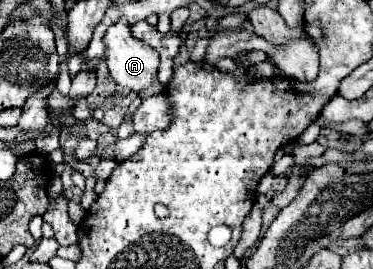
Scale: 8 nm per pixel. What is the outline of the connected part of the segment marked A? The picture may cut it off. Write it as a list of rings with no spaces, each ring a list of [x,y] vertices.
[[[120,17],[114,25],[108,27],[108,31],[104,33],[104,43],[106,43],[106,65],[110,69],[110,75],[112,79],[122,85],[122,87],[128,87],[132,91],[142,91],[146,89],[154,79],[156,79],[156,73],[158,73],[158,53],[148,47],[148,43],[142,43],[140,39],[136,39],[132,35],[132,29],[130,29],[130,23]]]

